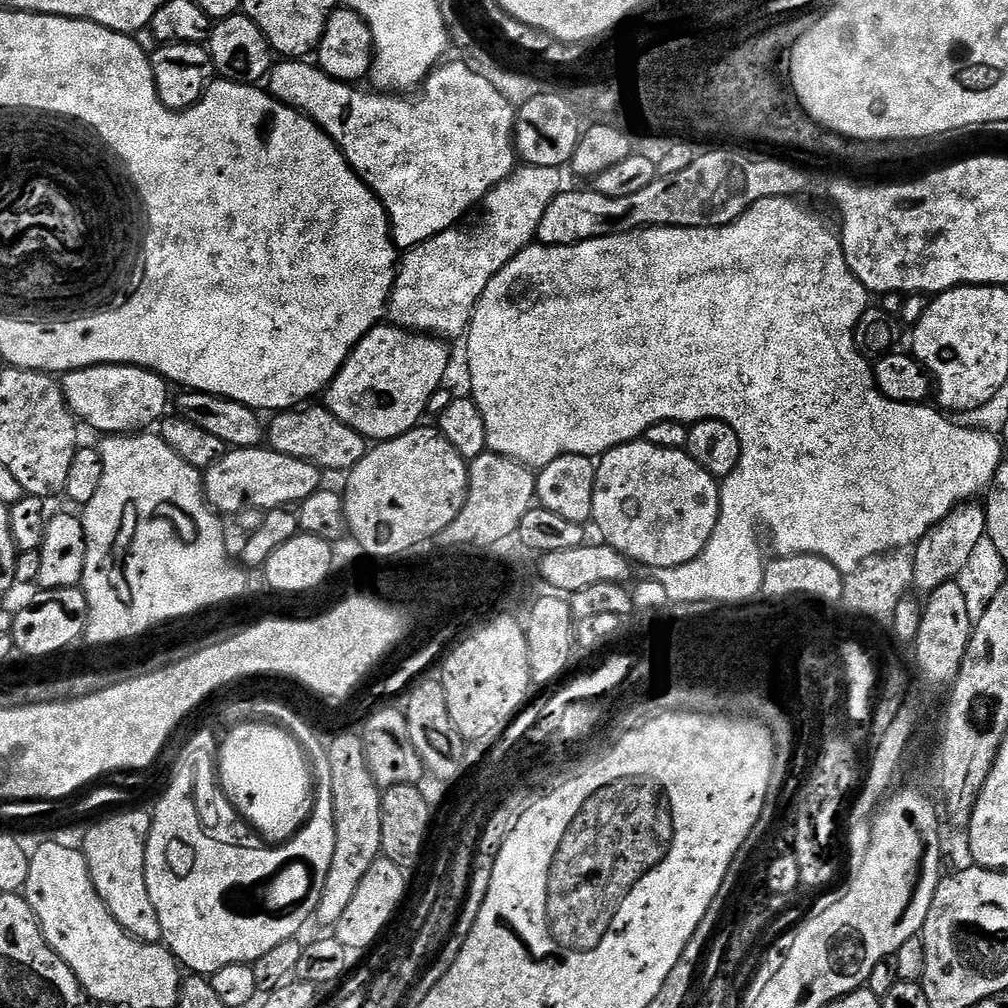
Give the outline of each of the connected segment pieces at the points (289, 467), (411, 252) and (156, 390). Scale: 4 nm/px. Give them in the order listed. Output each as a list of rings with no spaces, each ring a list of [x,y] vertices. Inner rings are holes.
[[[267,446],[259,448],[234,448],[225,451],[218,462],[211,464],[203,473],[204,495],[217,513],[235,514],[242,510],[259,508],[271,510],[299,505],[310,494],[321,491],[321,469],[305,460],[290,458],[273,452]]]
[[[533,164],[527,166],[517,167],[515,172],[505,178],[502,182],[498,182],[496,186],[491,188],[484,195],[482,201],[482,209],[484,208],[484,213],[480,216],[480,225],[477,228],[468,228],[463,232],[463,227],[457,226],[447,233],[446,241],[448,244],[441,240],[441,237],[435,236],[430,238],[426,242],[419,244],[417,248],[407,249],[403,253],[402,259],[399,261],[396,270],[396,280],[392,284],[392,294],[388,297],[388,303],[386,305],[386,316],[389,321],[397,328],[407,328],[409,330],[415,330],[418,332],[423,332],[425,334],[431,334],[437,338],[449,338],[448,336],[460,336],[463,337],[468,331],[468,323],[472,321],[472,311],[474,306],[478,302],[478,298],[482,294],[482,290],[486,290],[486,286],[490,282],[490,278],[494,278],[494,274],[498,272],[506,264],[506,262],[513,260],[522,249],[528,247],[529,244],[536,240],[536,231],[540,228],[541,218],[544,217],[546,212],[546,206],[550,206],[550,202],[555,198],[558,193],[565,191],[566,184],[564,184],[565,173],[558,168],[551,168],[550,166],[534,166]]]
[[[101,364],[73,369],[63,375],[61,388],[67,400],[68,409],[72,414],[83,425],[86,423],[92,429],[104,432],[100,434],[121,435],[147,429],[144,427],[152,423],[155,425],[167,413],[166,406],[170,404],[170,396],[168,400],[168,388],[170,389],[170,386],[164,377],[136,365]]]

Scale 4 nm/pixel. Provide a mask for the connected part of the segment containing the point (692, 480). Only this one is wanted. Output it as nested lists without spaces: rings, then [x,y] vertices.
[[[641,438],[612,448],[599,457],[594,482],[591,523],[601,532],[603,543],[630,562],[645,564],[649,570],[673,568],[695,560],[706,546],[720,513],[720,484],[684,450],[666,450]]]

